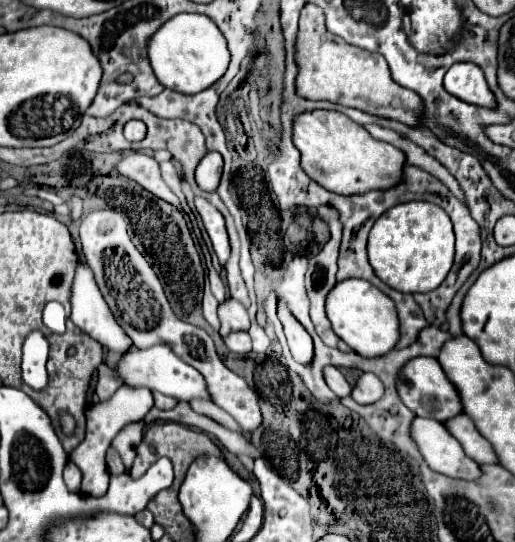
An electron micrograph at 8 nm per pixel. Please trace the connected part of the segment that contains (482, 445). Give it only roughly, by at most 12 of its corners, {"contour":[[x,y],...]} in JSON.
{"contour":[[462,415],[446,421],[464,451],[480,465],[498,463],[494,447]]}

